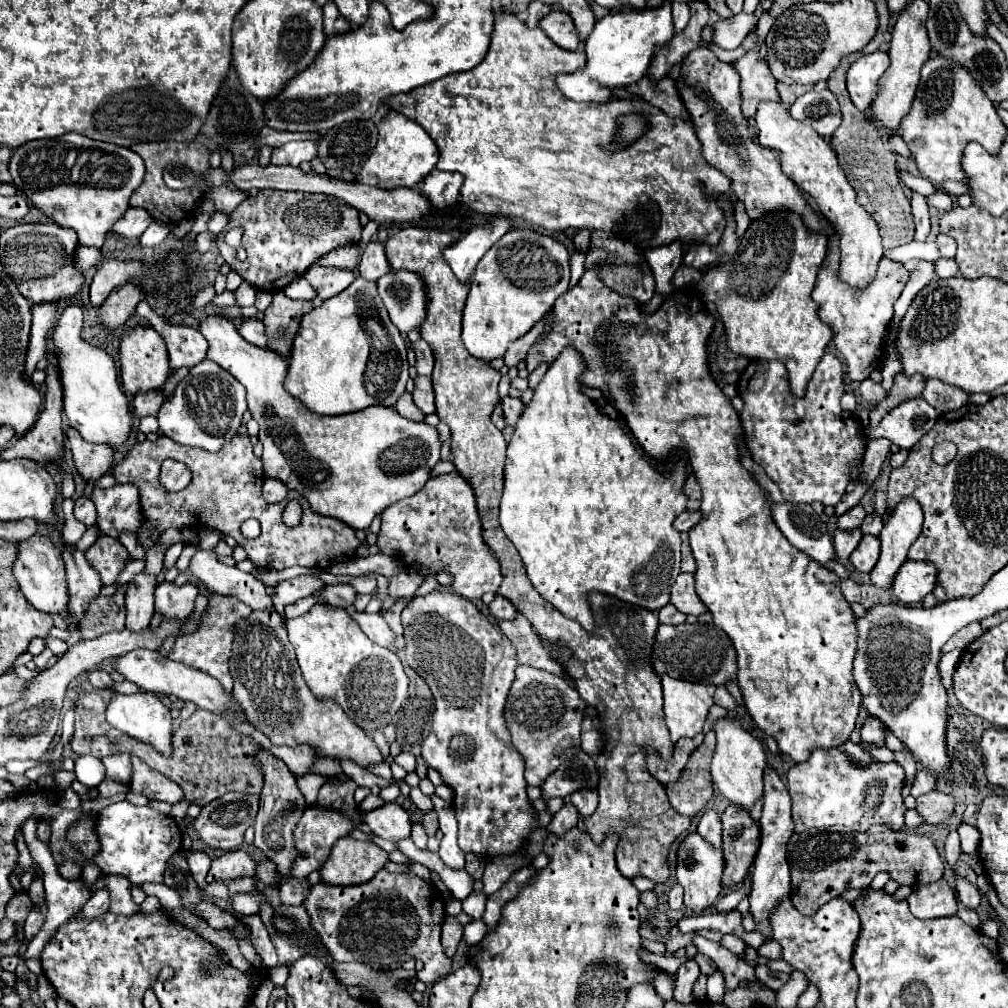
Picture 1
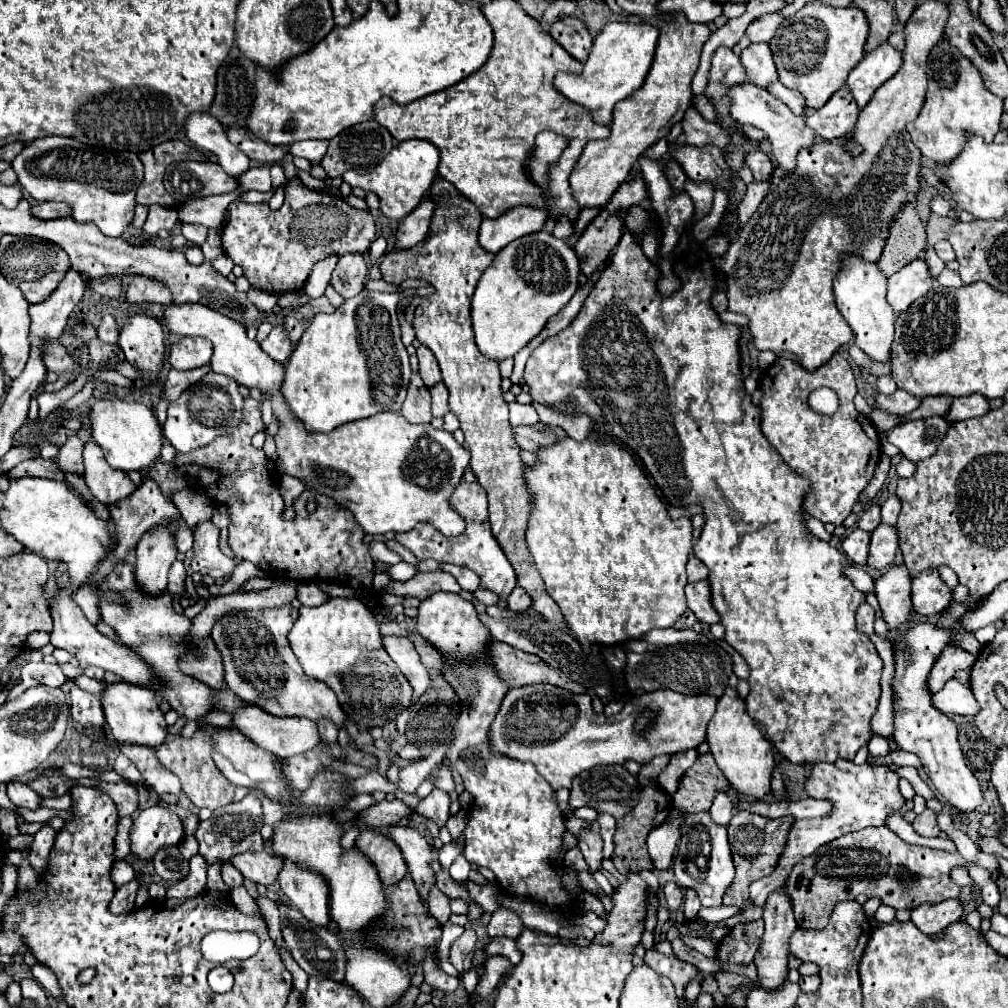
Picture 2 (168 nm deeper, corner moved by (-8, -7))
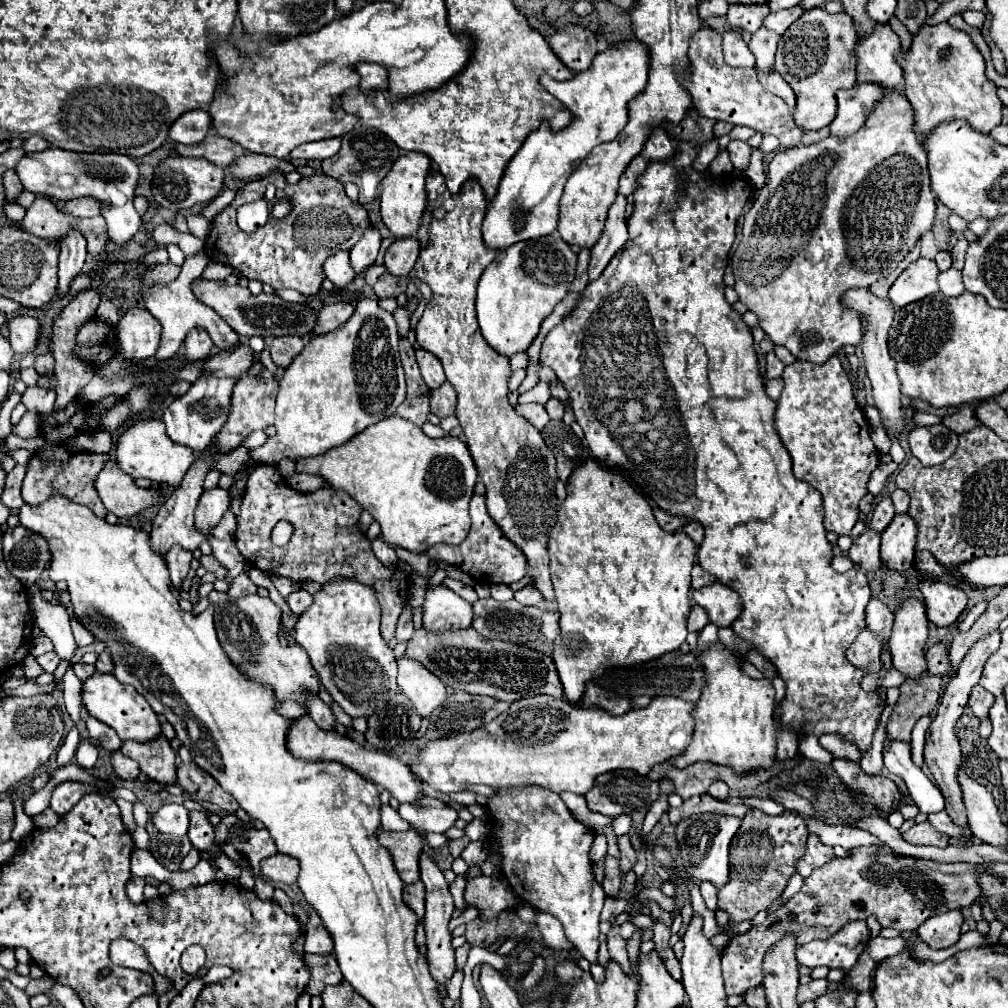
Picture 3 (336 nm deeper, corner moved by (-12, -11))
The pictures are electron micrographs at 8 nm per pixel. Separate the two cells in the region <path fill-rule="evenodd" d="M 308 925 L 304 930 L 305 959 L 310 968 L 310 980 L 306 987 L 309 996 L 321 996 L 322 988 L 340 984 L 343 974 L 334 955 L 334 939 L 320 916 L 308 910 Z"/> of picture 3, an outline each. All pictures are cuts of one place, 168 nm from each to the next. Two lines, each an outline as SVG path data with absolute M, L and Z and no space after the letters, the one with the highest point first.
M308 910L308 913L308 925L303 928L305 953L329 956L334 953L334 939L324 927L320 916L313 910Z
M305 953L305 959L310 968L310 980L306 987L309 996L321 996L324 986L340 984L343 981L343 974L334 953L329 956Z

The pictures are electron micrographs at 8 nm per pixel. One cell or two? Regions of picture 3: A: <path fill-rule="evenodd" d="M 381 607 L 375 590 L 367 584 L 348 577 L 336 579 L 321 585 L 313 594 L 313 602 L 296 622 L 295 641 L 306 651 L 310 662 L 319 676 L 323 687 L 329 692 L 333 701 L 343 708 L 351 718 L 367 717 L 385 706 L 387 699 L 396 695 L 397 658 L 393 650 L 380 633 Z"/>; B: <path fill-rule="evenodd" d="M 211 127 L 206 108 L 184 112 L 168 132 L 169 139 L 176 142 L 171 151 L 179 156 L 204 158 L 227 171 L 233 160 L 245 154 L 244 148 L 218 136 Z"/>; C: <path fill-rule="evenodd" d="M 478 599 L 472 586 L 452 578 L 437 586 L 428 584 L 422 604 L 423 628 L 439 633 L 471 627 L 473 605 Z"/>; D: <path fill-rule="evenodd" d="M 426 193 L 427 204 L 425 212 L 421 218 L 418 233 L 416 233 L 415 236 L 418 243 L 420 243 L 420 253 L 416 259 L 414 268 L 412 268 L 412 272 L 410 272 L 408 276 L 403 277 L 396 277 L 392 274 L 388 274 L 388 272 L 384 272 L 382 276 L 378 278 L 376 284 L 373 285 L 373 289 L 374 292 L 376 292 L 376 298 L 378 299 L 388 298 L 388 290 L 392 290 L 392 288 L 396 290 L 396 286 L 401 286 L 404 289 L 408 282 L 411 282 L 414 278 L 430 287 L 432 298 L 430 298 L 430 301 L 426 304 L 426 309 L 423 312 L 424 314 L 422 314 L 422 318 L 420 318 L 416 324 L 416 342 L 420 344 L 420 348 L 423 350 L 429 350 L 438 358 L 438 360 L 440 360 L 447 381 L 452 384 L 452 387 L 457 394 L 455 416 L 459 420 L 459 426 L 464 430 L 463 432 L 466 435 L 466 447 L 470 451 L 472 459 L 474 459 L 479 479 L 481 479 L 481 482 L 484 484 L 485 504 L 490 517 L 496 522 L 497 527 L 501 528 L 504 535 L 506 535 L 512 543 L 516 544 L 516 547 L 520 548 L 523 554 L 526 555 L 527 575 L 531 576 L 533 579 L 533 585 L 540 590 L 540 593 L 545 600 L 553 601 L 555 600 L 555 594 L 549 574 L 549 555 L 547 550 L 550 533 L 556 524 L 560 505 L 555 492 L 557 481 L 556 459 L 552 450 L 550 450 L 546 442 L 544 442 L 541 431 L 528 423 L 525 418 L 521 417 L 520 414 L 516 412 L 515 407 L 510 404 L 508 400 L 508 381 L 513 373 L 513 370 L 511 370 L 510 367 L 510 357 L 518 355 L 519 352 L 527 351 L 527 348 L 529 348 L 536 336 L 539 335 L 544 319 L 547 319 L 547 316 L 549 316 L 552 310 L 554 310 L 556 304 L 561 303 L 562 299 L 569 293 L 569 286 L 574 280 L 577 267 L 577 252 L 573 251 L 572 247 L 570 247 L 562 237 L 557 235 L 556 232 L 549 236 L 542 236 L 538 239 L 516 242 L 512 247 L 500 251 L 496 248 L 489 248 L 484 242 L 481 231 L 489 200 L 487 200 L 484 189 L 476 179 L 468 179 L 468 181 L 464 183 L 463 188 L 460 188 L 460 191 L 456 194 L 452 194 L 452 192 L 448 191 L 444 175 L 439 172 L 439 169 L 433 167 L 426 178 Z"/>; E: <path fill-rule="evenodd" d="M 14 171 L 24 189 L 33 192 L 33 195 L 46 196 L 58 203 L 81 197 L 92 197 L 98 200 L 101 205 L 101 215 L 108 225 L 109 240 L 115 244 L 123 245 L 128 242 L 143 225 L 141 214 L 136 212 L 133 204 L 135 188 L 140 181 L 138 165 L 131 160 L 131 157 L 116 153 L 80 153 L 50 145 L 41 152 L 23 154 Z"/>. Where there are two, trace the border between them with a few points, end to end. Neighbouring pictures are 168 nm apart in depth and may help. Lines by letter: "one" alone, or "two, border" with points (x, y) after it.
A: one
B: two, border (211, 130), (197, 143), (176, 143)
C: two, border (441, 584), (449, 587), (473, 604)
D: two, border (499, 251), (477, 281), (474, 309), (477, 324), (485, 341), (496, 352), (509, 357)
E: one

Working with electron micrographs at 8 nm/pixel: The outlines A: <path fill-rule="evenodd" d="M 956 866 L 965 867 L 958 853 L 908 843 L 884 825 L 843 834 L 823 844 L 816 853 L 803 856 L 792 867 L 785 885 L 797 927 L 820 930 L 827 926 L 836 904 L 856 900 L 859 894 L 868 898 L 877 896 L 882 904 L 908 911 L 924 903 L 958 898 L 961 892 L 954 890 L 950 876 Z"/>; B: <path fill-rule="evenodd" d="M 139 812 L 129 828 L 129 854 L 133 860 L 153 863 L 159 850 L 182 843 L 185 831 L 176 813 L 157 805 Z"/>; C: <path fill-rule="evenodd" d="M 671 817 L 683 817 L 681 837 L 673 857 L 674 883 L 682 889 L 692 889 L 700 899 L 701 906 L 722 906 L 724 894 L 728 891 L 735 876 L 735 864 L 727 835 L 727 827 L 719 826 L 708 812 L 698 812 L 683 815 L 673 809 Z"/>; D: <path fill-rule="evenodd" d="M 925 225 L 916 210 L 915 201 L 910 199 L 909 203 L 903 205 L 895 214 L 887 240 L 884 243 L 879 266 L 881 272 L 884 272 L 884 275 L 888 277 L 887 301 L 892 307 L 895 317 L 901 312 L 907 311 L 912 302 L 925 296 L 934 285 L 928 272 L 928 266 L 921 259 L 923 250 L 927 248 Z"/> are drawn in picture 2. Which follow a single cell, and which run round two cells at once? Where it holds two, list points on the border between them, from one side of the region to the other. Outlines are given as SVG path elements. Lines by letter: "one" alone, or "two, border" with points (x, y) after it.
A: one
B: one
C: one
D: two, border (920, 259), (912, 259), (888, 277)

